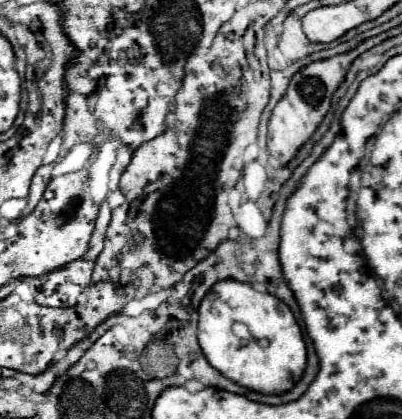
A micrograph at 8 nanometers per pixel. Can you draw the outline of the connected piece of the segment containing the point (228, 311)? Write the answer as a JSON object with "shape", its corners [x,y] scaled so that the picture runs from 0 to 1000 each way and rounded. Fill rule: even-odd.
{"shape":[[[577,666],[537,675],[498,723],[493,819],[517,866],[582,914],[637,938],[706,938],[721,933],[761,881],[761,823],[746,776],[736,771],[716,728],[672,699],[647,699],[617,675],[587,675]],[[607,771],[617,785],[637,785],[642,800],[607,814],[582,800],[577,776]],[[642,809],[662,809],[667,828],[652,833]]]}

